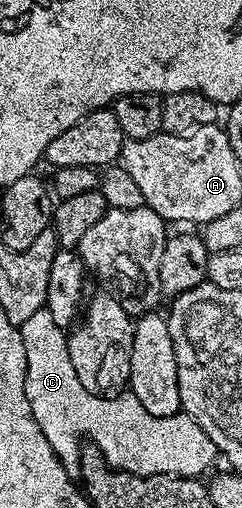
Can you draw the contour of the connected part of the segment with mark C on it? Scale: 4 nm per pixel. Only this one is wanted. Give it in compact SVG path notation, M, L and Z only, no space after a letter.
M36 311L23 321L20 329L23 349L27 353L27 401L39 429L43 429L43 437L51 441L51 449L62 463L69 465L72 459L74 462L78 458L77 435L93 435L92 442L105 456L106 463L133 475L201 477L219 459L217 446L190 415L178 413L171 417L151 417L131 393L106 397L83 389L75 365L71 365L69 347L61 347L66 332L55 325L49 311Z

